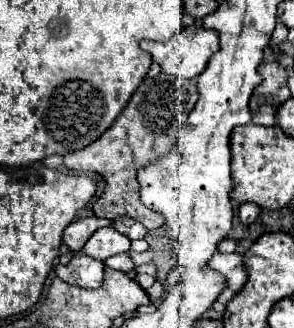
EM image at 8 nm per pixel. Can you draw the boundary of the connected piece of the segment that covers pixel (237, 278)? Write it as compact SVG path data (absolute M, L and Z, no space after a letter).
M214 254L208 260L208 268L220 272L226 278L226 288L238 292L246 282L246 268L240 254Z

